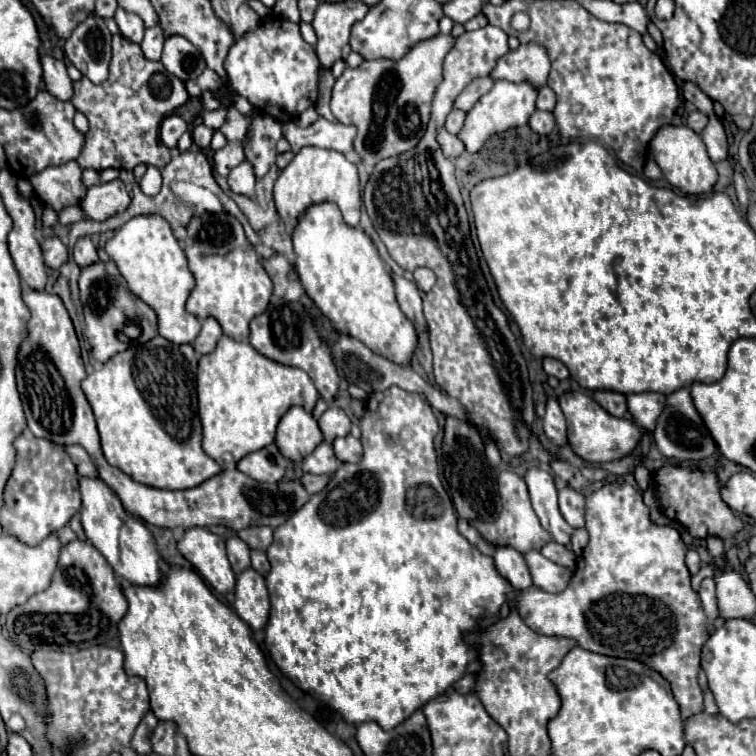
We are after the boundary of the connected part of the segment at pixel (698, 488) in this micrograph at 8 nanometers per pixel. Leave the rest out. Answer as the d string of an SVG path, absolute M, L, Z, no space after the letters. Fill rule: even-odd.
M661 467L655 475L657 481L657 497L667 517L683 523L693 537L719 537L719 539L733 539L739 529L741 521L729 509L729 505L719 495L719 481L713 473L691 471L683 467Z

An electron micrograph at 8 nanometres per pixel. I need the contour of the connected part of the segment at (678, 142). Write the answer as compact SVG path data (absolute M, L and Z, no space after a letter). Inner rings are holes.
M665 125L663 129L659 129L659 133L655 133L655 137L649 143L649 149L653 153L655 163L663 171L665 179L673 187L677 187L689 195L707 193L713 189L713 185L717 181L717 171L707 155L703 139L693 129L689 129L685 125Z

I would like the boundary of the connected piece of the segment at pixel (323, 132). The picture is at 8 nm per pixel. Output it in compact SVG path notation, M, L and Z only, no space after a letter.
M319 117L309 127L299 127L293 121L283 123L283 135L289 139L293 153L299 153L299 149L307 145L321 147L321 149L333 149L339 153L351 153L357 129L353 125L343 125L337 121L329 123L327 119Z

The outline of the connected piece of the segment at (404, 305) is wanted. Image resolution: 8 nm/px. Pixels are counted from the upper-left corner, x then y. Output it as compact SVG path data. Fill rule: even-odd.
M391 271L391 277L393 277L393 283L395 283L395 295L397 295L401 311L409 319L413 319L417 331L427 329L427 323L425 323L425 317L423 317L423 307L421 307L421 295L419 295L417 285L413 281L407 281L405 277L395 275L393 271Z

